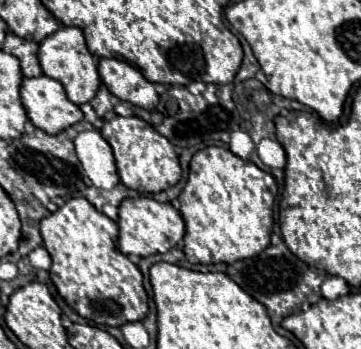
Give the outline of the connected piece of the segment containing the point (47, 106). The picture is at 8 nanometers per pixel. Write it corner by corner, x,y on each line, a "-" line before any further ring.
47,76
25,78
21,100
29,120
47,134
59,134
83,118
81,108
67,98
61,82

